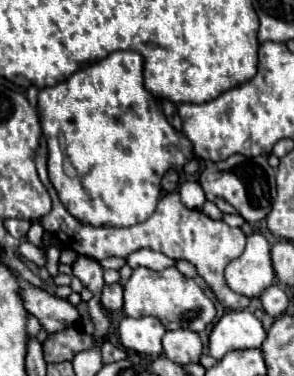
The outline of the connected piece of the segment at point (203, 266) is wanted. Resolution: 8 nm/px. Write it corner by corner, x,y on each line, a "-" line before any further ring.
42,141
38,151
36,151
36,169
38,169
38,177
44,183
44,187
48,189
50,197
52,197
52,211
40,219
40,223
44,225
44,229
48,233
52,233
58,241
62,241
62,245
78,255
86,255
92,259
108,259
112,255
116,257
128,257
130,253
138,251
138,249
152,249
152,251
160,251
168,257
174,259
186,259
190,261
196,269
198,275
210,285
210,289
214,291
216,299
220,301
220,305
224,309
244,309
248,307
248,297
244,295
236,295
224,281
224,269
226,265
242,255
242,249
246,245
246,235
242,233
242,229
238,227
228,227
224,221
214,221
208,215
204,215
202,211
196,209
186,209
178,197
178,193
168,193
158,201
158,207
154,211
154,215
150,215
150,219
146,219
144,223
138,223
134,227
92,227
92,225
82,225
78,223
68,211
66,207
58,201
56,189
50,185
48,173
46,173
46,143

